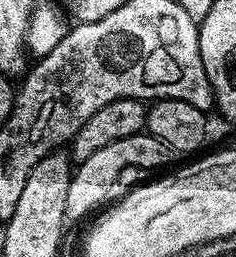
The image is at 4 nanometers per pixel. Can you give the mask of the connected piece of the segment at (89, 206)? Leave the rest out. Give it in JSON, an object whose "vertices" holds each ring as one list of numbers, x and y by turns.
{"vertices":[[146,133,118,139,113,141,113,145,105,145,105,149,93,153,89,161,80,163,74,168,69,181,69,194,65,197,67,219,71,221,83,219,90,211,98,212,108,202,107,194,114,189,115,182,122,177,126,167,163,167,171,158,173,158,171,148,157,137]]}

